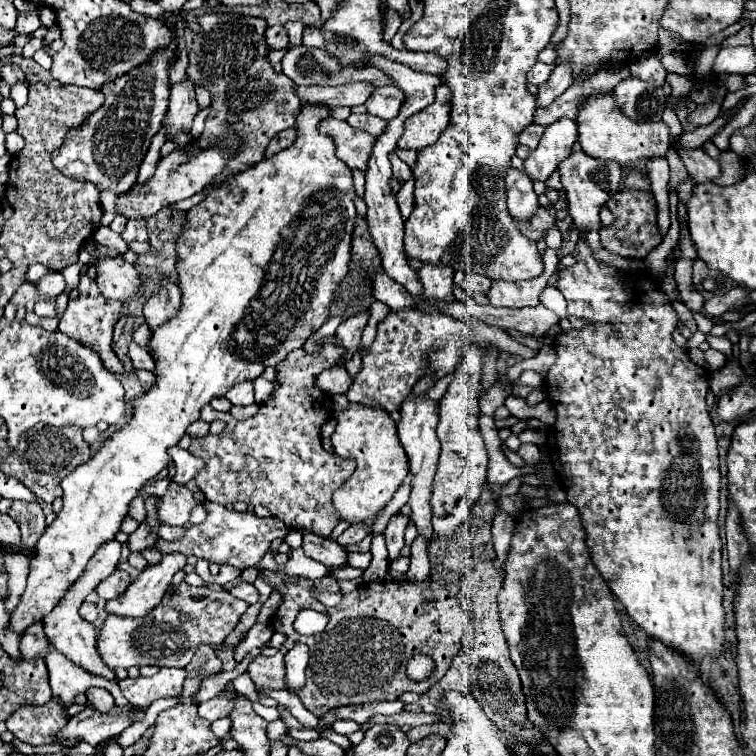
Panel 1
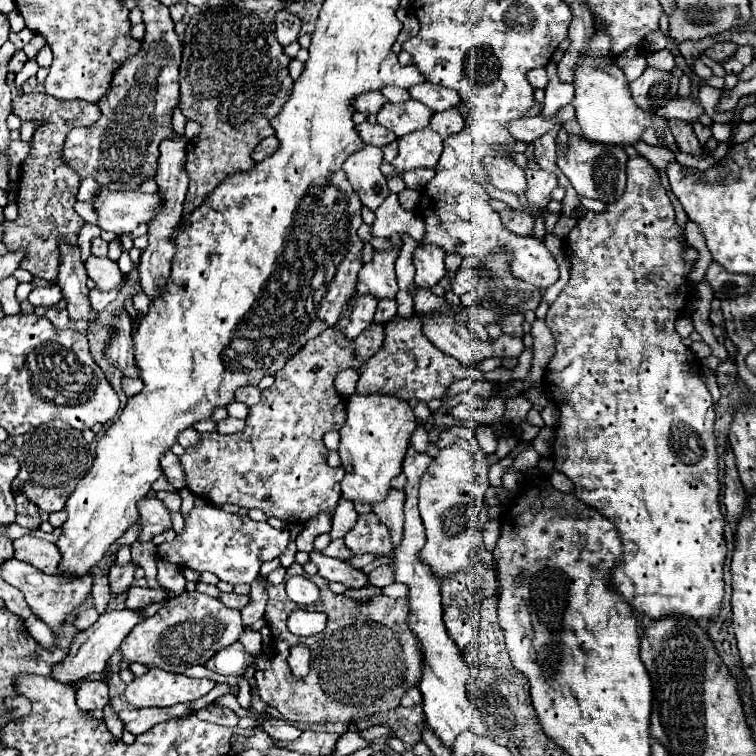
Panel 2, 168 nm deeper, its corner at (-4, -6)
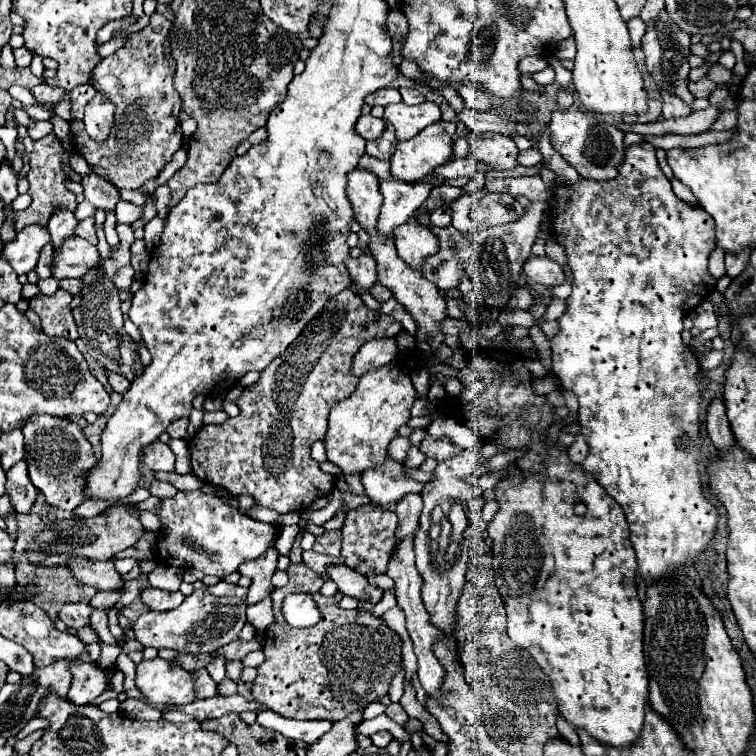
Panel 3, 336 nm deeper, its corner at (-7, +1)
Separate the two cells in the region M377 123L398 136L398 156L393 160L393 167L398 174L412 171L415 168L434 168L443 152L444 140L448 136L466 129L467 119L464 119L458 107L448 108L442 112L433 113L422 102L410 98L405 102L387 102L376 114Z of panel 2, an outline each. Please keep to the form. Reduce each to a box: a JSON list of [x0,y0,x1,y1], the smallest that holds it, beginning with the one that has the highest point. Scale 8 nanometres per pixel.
[[376,98,434,138],[393,107,466,174]]

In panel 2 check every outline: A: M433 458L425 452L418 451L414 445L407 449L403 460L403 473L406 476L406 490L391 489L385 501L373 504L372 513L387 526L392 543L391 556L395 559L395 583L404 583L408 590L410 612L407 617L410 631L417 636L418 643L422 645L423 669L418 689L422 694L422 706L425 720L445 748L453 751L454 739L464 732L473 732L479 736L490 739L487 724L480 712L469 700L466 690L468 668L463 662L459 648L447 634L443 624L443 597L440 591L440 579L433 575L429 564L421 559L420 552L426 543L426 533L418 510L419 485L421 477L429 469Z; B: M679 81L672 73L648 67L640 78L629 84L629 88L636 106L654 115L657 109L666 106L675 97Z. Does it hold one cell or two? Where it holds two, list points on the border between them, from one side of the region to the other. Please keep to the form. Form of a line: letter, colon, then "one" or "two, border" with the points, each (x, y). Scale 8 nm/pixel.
A: two, border (405, 493), (401, 540), (392, 549)
B: one

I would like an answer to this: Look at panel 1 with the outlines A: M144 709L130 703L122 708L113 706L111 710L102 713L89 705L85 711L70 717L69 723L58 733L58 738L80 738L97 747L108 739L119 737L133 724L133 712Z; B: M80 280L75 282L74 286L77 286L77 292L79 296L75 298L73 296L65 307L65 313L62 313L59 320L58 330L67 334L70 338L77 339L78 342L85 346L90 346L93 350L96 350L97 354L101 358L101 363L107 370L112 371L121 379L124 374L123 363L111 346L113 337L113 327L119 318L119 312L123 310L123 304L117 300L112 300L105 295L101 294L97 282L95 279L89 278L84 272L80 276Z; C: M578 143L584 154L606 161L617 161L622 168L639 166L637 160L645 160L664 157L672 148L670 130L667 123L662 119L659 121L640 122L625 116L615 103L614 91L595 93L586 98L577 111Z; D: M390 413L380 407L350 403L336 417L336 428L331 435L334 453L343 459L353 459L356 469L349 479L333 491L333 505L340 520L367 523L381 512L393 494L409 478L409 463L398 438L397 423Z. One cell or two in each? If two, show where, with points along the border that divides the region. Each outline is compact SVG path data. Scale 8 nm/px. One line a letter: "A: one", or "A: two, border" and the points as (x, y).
A: one
B: one
C: one
D: one

